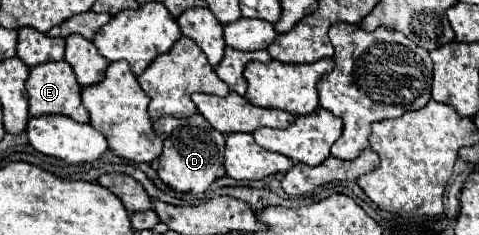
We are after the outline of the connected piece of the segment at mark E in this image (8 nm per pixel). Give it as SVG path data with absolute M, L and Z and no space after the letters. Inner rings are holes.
M45 62L41 66L33 66L27 78L27 96L29 96L29 114L31 116L41 116L41 114L63 114L69 116L77 122L87 122L89 112L83 106L79 98L79 82L75 80L73 68L65 62Z

